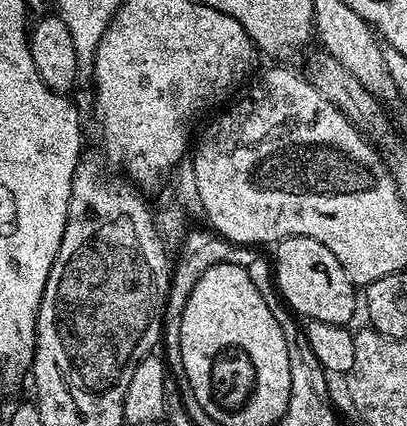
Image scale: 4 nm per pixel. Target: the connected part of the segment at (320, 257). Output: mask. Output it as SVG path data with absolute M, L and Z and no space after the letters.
M283 237L277 245L276 286L281 300L299 318L349 326L354 317L356 286L348 279L344 267L340 267L340 259L324 243L316 243L316 239Z

